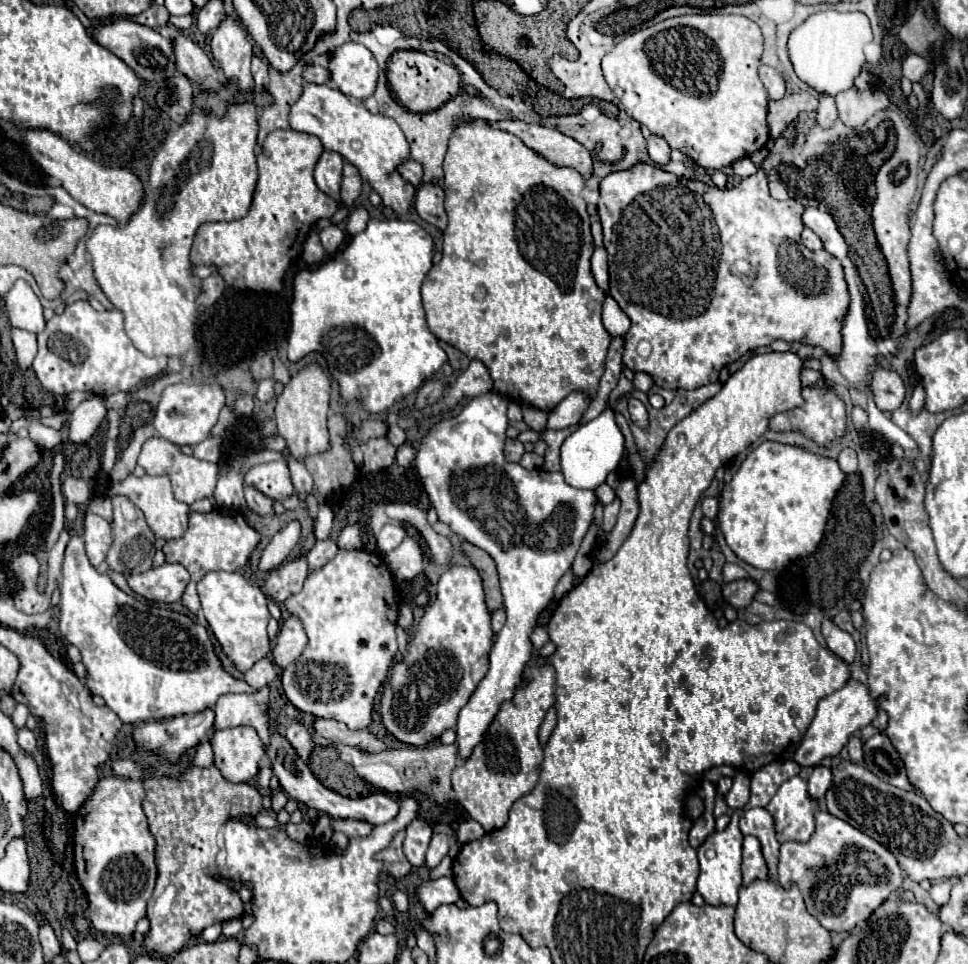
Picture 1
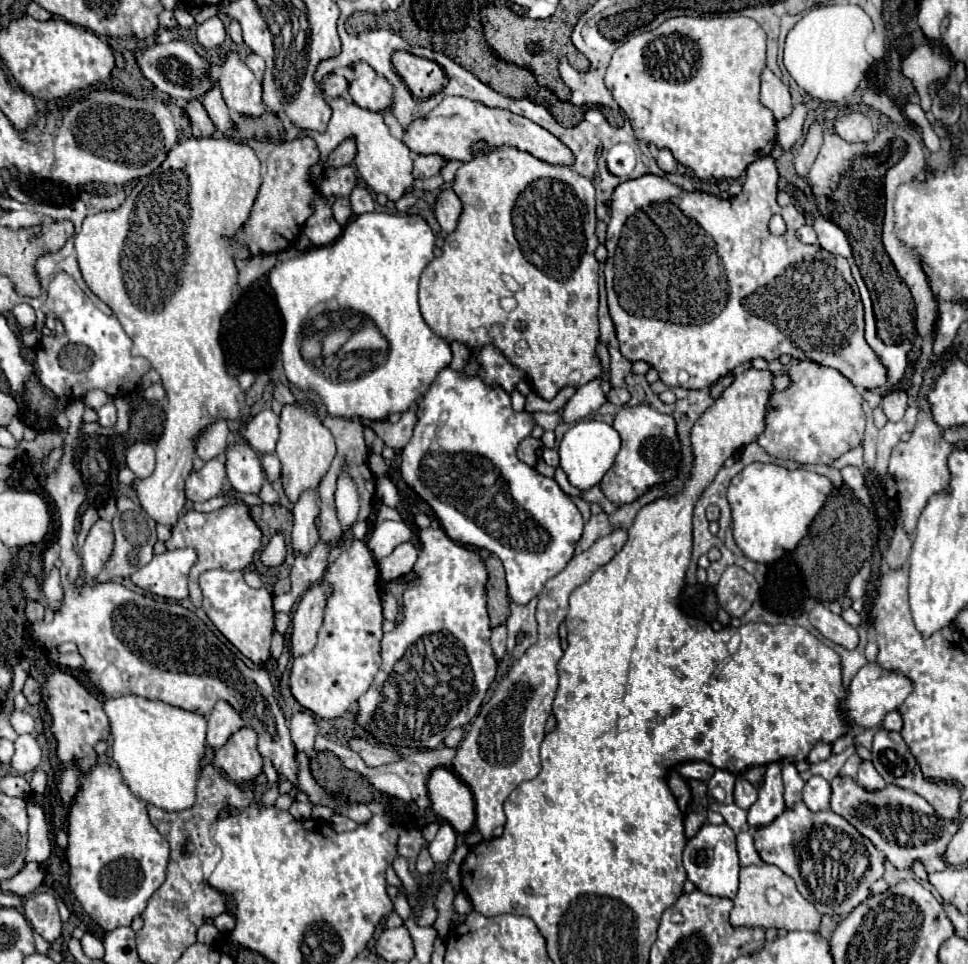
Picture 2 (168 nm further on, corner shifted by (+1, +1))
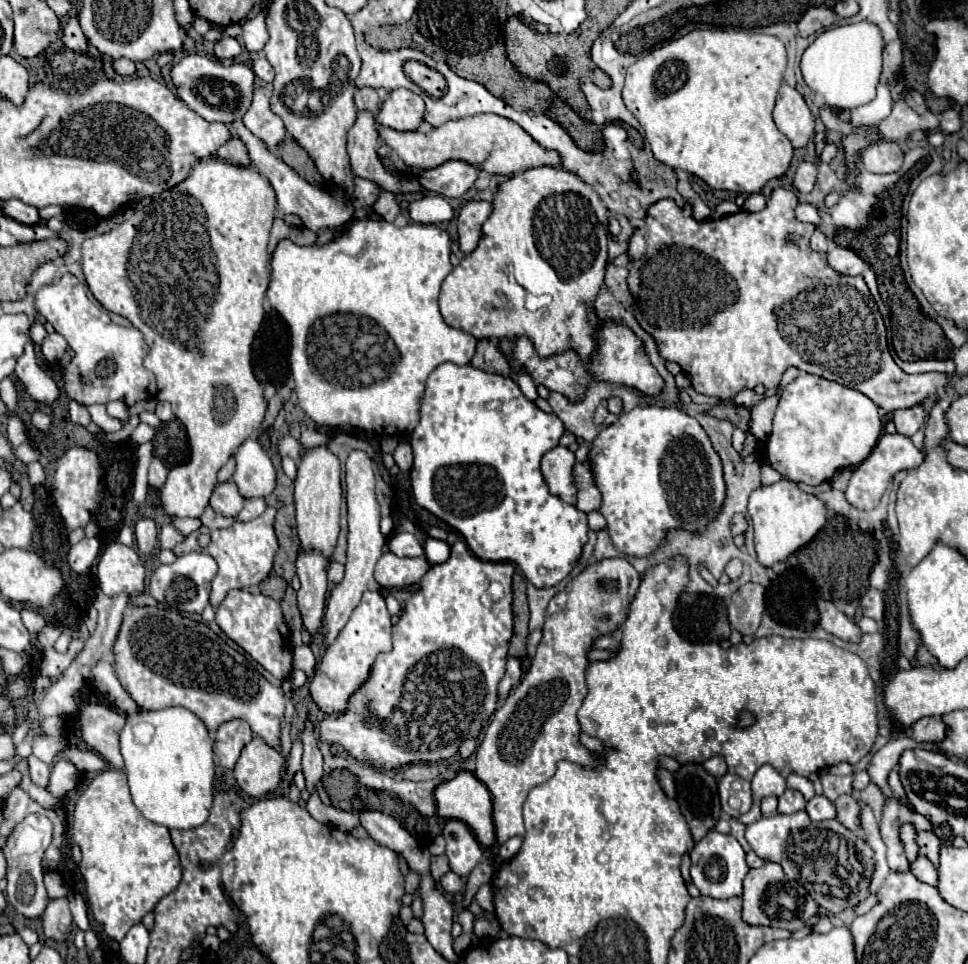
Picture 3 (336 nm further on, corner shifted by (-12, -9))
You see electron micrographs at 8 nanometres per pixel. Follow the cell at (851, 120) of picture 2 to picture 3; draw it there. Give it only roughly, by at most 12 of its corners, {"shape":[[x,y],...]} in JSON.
{"shape":[[878,142],[862,154],[872,174],[898,172],[904,152],[896,142]]}

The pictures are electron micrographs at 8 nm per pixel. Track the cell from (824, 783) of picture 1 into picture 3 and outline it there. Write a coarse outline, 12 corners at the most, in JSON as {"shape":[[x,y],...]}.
{"shape":[[814,796],[806,804],[812,822],[836,816],[834,804],[824,796]]}

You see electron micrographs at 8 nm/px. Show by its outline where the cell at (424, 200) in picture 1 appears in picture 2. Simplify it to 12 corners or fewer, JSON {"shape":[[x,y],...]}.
{"shape":[[451,188],[437,194],[433,212],[449,234],[457,226],[461,200]]}

